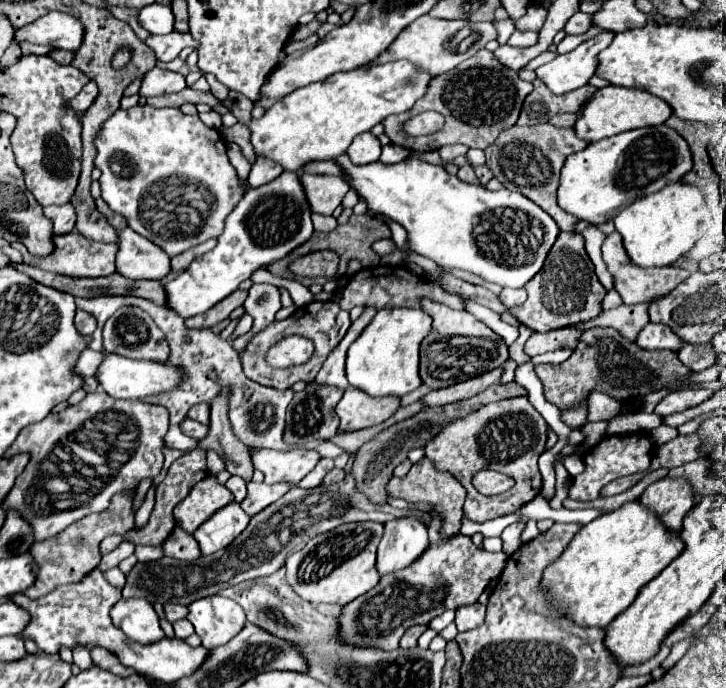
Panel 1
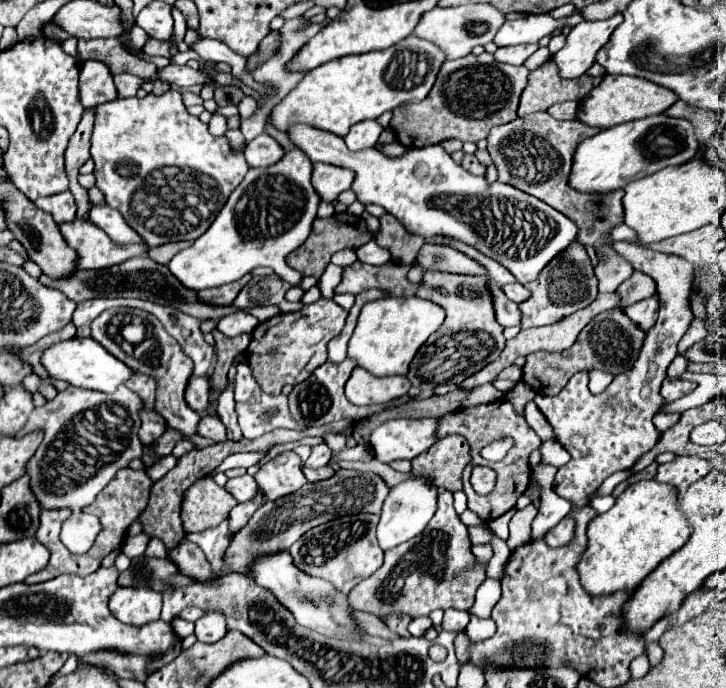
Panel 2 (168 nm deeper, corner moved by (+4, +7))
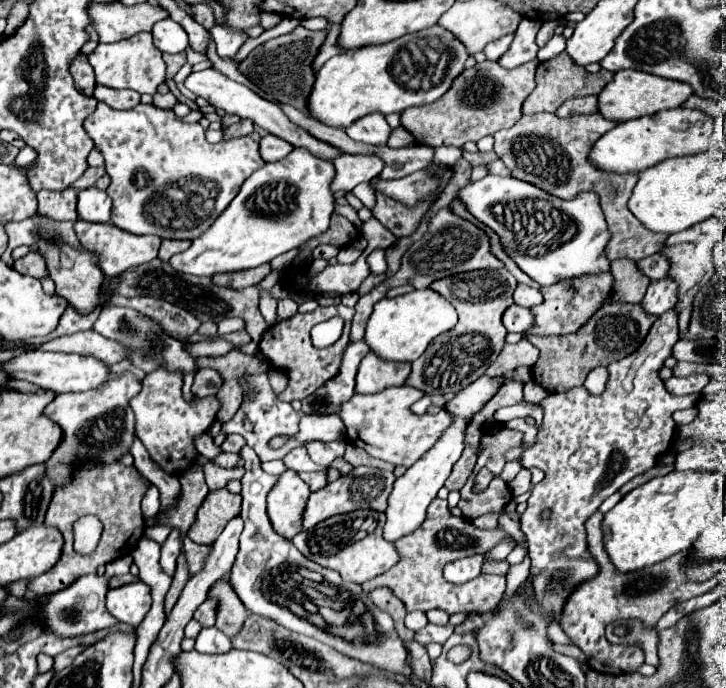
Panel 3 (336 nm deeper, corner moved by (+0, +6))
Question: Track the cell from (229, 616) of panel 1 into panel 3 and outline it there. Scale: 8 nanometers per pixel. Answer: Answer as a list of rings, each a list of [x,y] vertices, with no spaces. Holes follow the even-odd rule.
[[[206,627],[200,631],[194,649],[198,653],[220,655],[220,653],[228,653],[228,649],[232,649],[232,641],[224,633],[220,633],[216,627]]]

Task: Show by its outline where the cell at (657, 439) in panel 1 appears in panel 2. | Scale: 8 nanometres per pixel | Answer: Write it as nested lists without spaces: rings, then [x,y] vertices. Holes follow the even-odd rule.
[[[656,414],[652,418],[652,422],[658,428],[658,432],[666,432],[668,428],[672,428],[678,422],[678,418],[680,418],[680,414]]]

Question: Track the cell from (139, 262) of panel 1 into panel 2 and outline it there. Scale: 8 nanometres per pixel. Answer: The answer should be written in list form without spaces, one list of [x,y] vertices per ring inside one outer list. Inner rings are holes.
[[[108,204],[92,206],[88,218],[92,224],[100,226],[116,244],[144,244],[142,236],[138,236],[134,228],[126,224],[120,212],[116,212],[114,208],[108,208]]]

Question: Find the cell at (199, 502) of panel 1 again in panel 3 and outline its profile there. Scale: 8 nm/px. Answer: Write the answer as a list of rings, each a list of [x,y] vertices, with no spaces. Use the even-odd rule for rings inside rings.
[[[228,489],[208,493],[204,505],[198,509],[194,525],[188,529],[188,537],[200,545],[212,545],[226,523],[240,515],[242,497],[232,495]]]

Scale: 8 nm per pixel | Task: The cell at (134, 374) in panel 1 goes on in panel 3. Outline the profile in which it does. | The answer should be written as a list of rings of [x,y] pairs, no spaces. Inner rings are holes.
[[[50,351],[24,353],[20,357],[14,357],[6,363],[2,363],[2,369],[12,379],[24,379],[24,381],[30,381],[36,387],[50,389],[50,391],[56,391],[56,393],[94,389],[96,385],[102,385],[104,377],[108,377],[108,373],[110,373],[108,367],[94,357],[72,355],[72,353],[50,353]]]

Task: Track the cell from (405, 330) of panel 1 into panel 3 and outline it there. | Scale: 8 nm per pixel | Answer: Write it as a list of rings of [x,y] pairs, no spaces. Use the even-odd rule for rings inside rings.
[[[414,289],[394,299],[380,299],[370,315],[366,335],[370,349],[388,361],[416,361],[430,341],[456,325],[456,309],[434,289]]]

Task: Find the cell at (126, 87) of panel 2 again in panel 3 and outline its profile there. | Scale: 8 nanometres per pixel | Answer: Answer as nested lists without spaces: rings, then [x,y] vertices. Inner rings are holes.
[[[140,33],[118,43],[98,43],[98,47],[88,55],[88,61],[96,73],[98,85],[112,89],[134,89],[138,93],[154,95],[156,87],[164,83],[166,63],[162,59],[162,53],[152,43],[152,33]]]

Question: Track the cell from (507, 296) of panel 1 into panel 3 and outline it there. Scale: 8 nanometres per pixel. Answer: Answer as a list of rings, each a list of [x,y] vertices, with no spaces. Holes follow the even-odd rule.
[[[518,285],[516,293],[514,293],[514,303],[520,305],[520,307],[534,307],[534,305],[542,303],[542,293],[534,287]]]

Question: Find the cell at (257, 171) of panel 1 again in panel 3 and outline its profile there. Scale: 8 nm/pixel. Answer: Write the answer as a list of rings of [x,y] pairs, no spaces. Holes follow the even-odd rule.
[[[266,135],[260,139],[260,155],[266,163],[274,163],[274,161],[284,159],[290,153],[290,149],[292,149],[292,145],[276,135]]]

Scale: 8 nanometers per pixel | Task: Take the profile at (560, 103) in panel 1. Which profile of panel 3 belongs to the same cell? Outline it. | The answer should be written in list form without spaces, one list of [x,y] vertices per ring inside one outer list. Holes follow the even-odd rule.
[[[560,53],[558,57],[538,65],[538,69],[536,69],[536,89],[524,101],[522,113],[524,115],[534,115],[534,113],[542,113],[542,111],[554,113],[564,101],[568,101],[572,97],[598,95],[612,81],[612,77],[614,77],[614,73],[610,73],[606,69],[600,69],[598,73],[588,73],[584,67],[576,65],[566,53]]]

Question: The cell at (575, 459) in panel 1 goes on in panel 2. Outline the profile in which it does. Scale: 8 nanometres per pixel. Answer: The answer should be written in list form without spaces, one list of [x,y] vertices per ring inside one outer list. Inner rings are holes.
[[[556,440],[543,441],[539,447],[541,454],[541,462],[545,464],[552,464],[552,466],[564,466],[570,462],[570,454],[568,450],[563,448]]]

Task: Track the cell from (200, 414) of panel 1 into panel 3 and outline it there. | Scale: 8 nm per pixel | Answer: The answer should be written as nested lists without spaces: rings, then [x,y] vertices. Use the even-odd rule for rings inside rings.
[[[198,369],[196,377],[194,377],[194,385],[192,385],[192,393],[198,397],[208,397],[208,395],[216,395],[220,391],[222,385],[222,377],[218,371],[214,369]]]

